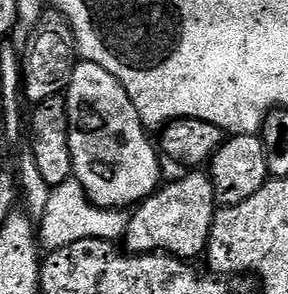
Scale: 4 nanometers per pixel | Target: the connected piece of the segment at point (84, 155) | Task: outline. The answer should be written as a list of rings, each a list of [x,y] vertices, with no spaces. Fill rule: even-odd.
[[[77,61],[67,98],[73,179],[82,184],[92,203],[104,209],[128,208],[159,189],[163,176],[157,147],[148,140],[137,109],[114,75],[97,62]]]

